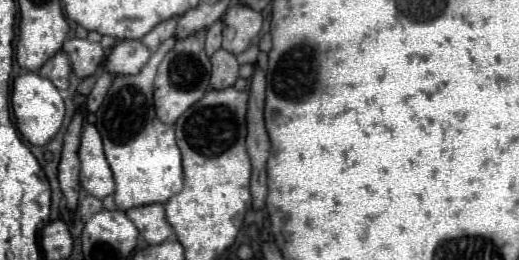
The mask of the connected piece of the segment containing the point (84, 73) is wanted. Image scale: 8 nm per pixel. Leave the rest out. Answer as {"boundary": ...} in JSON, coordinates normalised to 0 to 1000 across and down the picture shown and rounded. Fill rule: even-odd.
{"boundary":[[[129,146],[121,162],[121,192],[133,208],[141,269],[152,300],[175,292],[191,262],[191,246],[198,231],[198,208],[202,208],[195,169],[156,154],[156,146]]]}

